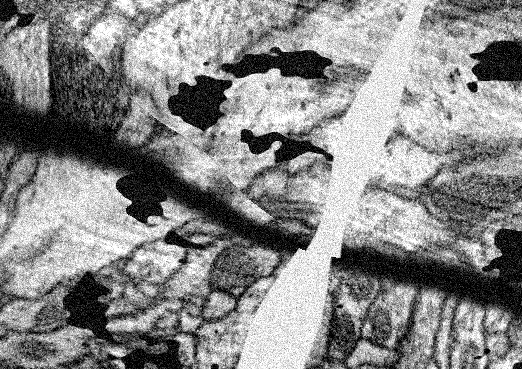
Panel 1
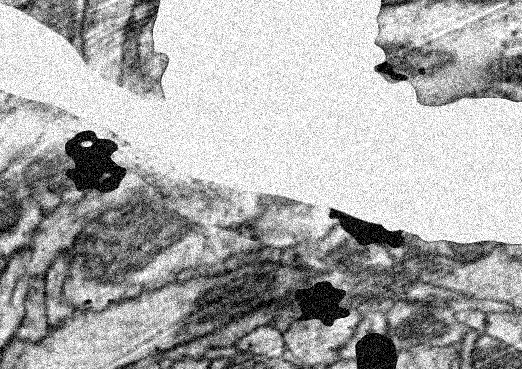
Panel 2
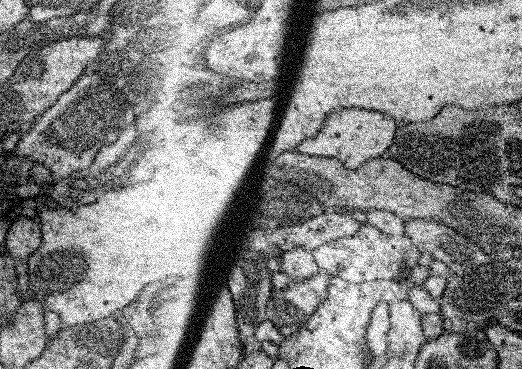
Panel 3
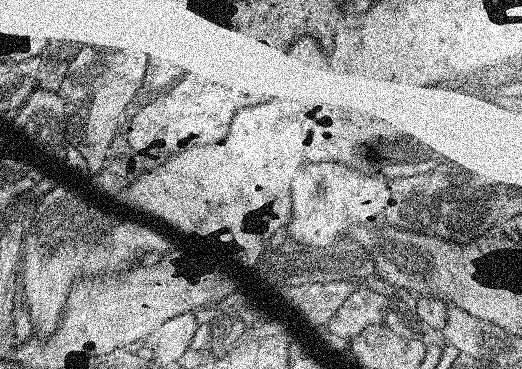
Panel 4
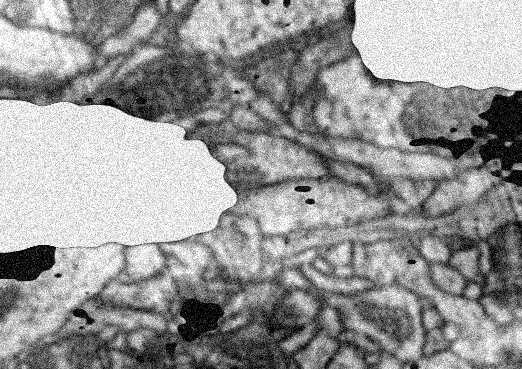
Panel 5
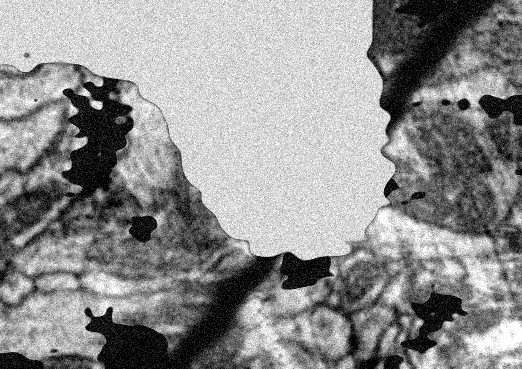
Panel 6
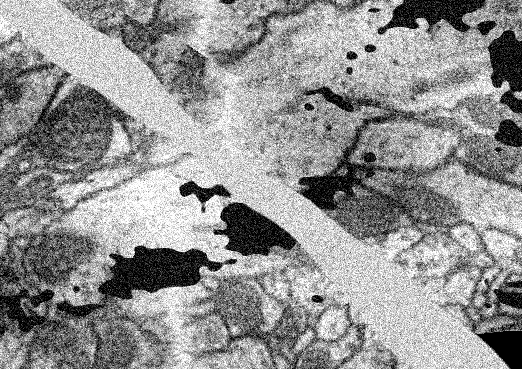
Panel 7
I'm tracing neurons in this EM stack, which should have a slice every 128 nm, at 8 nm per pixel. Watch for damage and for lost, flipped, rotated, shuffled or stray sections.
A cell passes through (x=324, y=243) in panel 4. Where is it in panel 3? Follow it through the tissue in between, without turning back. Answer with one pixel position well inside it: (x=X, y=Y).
(x=355, y=138)

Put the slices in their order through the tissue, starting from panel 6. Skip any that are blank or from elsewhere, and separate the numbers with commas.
6, 2, 4, 7, 3, 1, 5

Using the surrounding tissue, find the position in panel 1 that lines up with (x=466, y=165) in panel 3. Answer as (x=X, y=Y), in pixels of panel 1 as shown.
(x=487, y=211)

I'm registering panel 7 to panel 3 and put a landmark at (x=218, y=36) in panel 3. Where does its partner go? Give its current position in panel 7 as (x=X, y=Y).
(x=174, y=22)

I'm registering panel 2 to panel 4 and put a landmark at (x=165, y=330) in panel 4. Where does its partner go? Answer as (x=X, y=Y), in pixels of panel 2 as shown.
(x=177, y=351)

